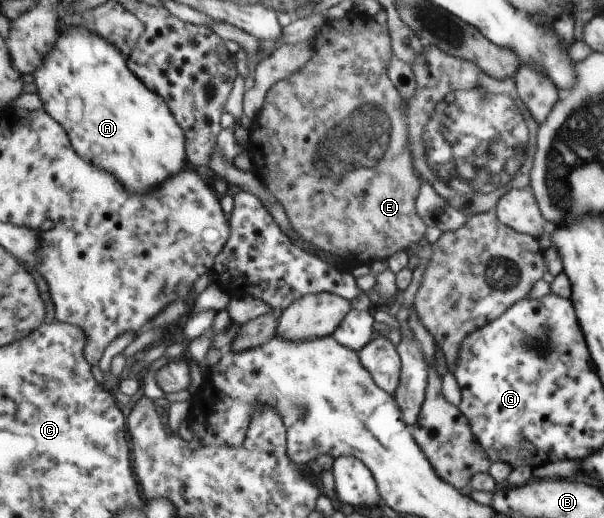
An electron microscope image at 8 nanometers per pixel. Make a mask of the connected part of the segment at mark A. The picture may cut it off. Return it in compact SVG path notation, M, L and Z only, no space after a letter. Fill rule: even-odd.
M69 27L60 31L56 48L46 56L44 66L33 75L43 109L62 124L73 148L99 169L112 173L125 189L147 193L163 179L186 166L185 136L173 118L168 104L150 91L128 68L126 58L108 39L85 27Z

